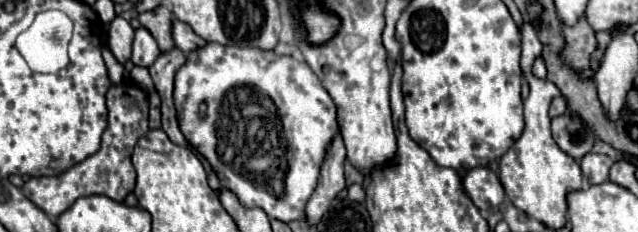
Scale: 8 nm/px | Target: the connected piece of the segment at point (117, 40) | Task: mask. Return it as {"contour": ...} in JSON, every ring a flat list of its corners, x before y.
{"contour":[[115,17,109,25,109,39,107,45,111,49,111,53,115,55,115,59,119,63,125,63,127,59,131,59,131,45,133,45,133,27,129,25,127,19,123,17]]}

